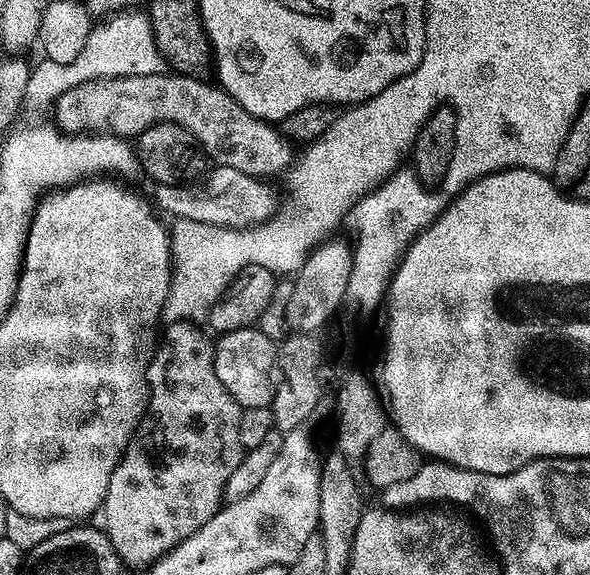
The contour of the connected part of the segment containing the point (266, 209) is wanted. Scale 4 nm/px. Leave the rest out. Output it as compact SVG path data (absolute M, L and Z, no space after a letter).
M215 166L200 182L195 182L192 186L179 185L183 184L164 182L154 187L154 205L164 215L172 214L172 219L175 220L185 218L201 220L203 224L214 226L250 228L263 225L277 213L277 198L275 202L275 194L267 187L268 183L245 172L237 172L237 168Z

